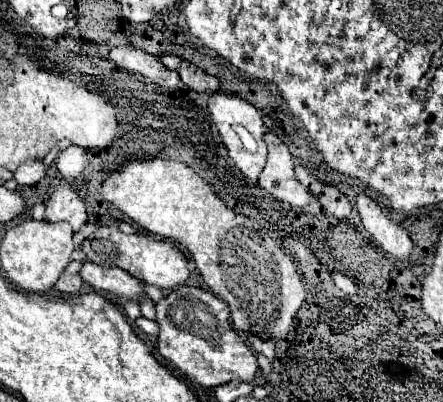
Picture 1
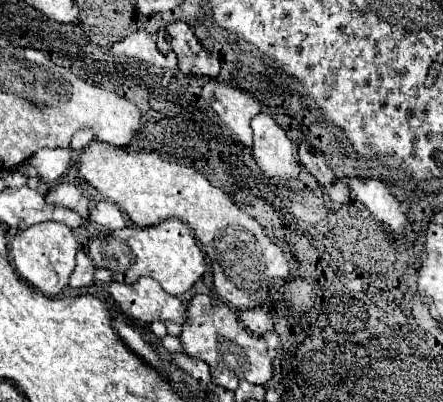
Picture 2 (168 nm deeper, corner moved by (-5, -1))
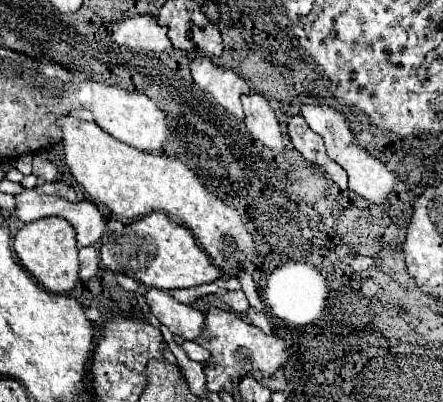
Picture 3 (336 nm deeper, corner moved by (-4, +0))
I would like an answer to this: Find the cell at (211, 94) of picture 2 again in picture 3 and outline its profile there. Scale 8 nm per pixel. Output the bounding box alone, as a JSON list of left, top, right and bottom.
[192,55,250,118]

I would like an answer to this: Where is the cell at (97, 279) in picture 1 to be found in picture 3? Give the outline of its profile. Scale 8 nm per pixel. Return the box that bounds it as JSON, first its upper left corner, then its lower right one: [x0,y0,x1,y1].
[146,288,204,342]

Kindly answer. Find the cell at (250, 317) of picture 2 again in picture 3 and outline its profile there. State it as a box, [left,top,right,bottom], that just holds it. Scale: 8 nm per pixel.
[220,290,250,314]

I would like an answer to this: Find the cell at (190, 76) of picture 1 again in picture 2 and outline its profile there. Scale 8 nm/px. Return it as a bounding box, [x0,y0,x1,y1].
[157,21,219,79]

